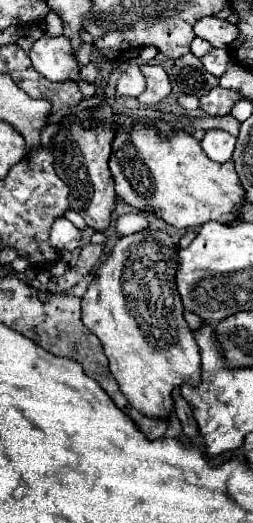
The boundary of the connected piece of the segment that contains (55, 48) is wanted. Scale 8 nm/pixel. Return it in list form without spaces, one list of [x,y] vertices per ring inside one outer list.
[[[43,33],[41,39],[37,39],[31,47],[31,63],[33,67],[47,79],[51,81],[65,81],[65,79],[73,79],[81,93],[85,97],[93,97],[95,95],[95,85],[93,83],[83,83],[77,77],[77,63],[71,57],[71,45],[69,39],[65,35],[49,35]]]

